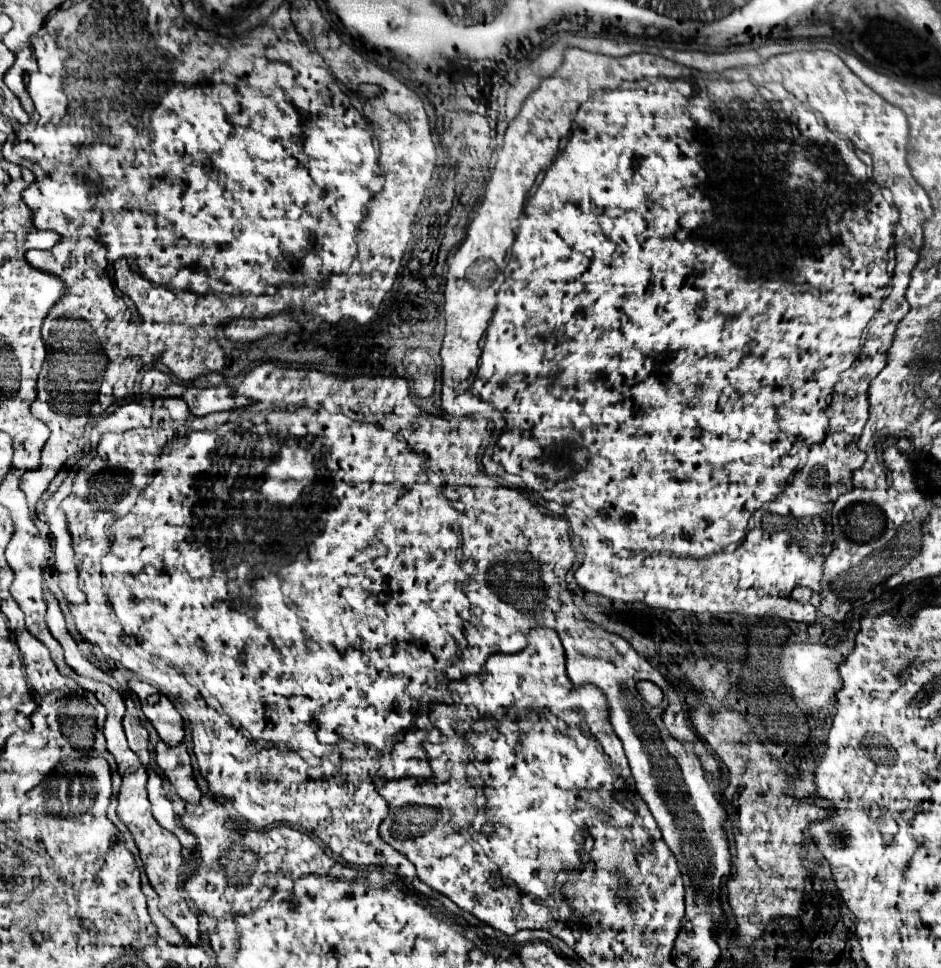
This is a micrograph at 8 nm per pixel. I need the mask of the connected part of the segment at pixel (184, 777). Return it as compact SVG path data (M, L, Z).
M158 742L156 746L156 764L160 766L162 774L170 780L172 788L176 790L176 794L190 802L190 804L198 804L202 798L202 792L194 780L192 768L190 768L190 754L186 750L186 746L178 746L178 748L170 748L164 742Z

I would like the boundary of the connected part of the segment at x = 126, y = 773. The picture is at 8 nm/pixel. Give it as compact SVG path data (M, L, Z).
M98 682L94 686L94 694L108 710L108 718L106 718L106 724L104 724L104 736L106 736L106 742L108 742L108 750L114 754L114 758L118 762L118 772L122 776L122 788L120 788L120 794L118 794L118 818L128 826L128 830L134 836L134 842L140 850L140 858L144 862L146 876L150 880L150 886L160 896L160 912L176 926L176 930L184 936L184 940L188 944L198 946L200 944L198 918L196 918L196 914L190 912L190 908L188 908L188 904L186 904L186 900L182 898L182 892L180 892L180 870L184 866L182 846L176 840L176 836L172 832L164 830L156 822L156 818L152 816L148 794L146 794L146 778L148 778L146 770L144 770L142 762L138 760L138 756L128 748L124 728L122 728L122 718L124 718L124 712L126 712L124 698L114 688L110 688L108 684L98 684Z

